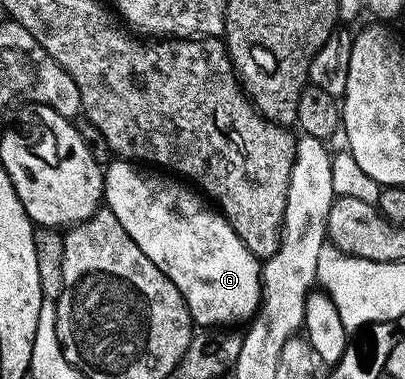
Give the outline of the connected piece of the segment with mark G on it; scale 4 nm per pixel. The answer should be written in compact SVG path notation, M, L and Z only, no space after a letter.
M112 160L103 178L106 208L121 219L121 227L129 231L133 243L181 291L196 326L250 322L263 304L260 258L250 253L226 217L216 212L194 188L183 183L162 185L142 172L146 173L132 162Z

